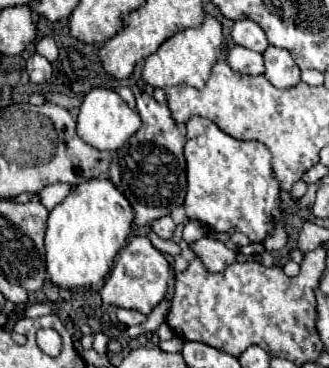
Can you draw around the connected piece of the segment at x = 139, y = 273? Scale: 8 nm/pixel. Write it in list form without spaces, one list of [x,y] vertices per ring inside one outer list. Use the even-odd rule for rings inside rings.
[[[134,236],[126,244],[126,248],[118,252],[110,276],[106,278],[104,288],[100,290],[100,296],[104,304],[150,314],[164,300],[168,292],[168,278],[170,278],[168,260],[152,246],[152,242],[146,236]]]

